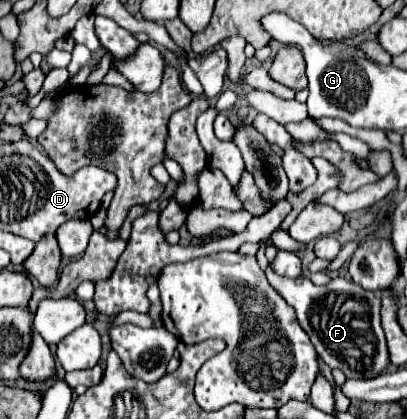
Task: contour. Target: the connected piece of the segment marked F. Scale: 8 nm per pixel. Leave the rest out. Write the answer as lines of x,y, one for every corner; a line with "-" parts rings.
267,266
267,280
295,308
297,320
309,334
317,354
329,368
339,368
347,378
365,380
377,378
391,364
385,334
381,328
381,300
375,292
363,290
345,278
333,278
327,286
315,286
307,276
301,276
301,286
293,278
283,278

